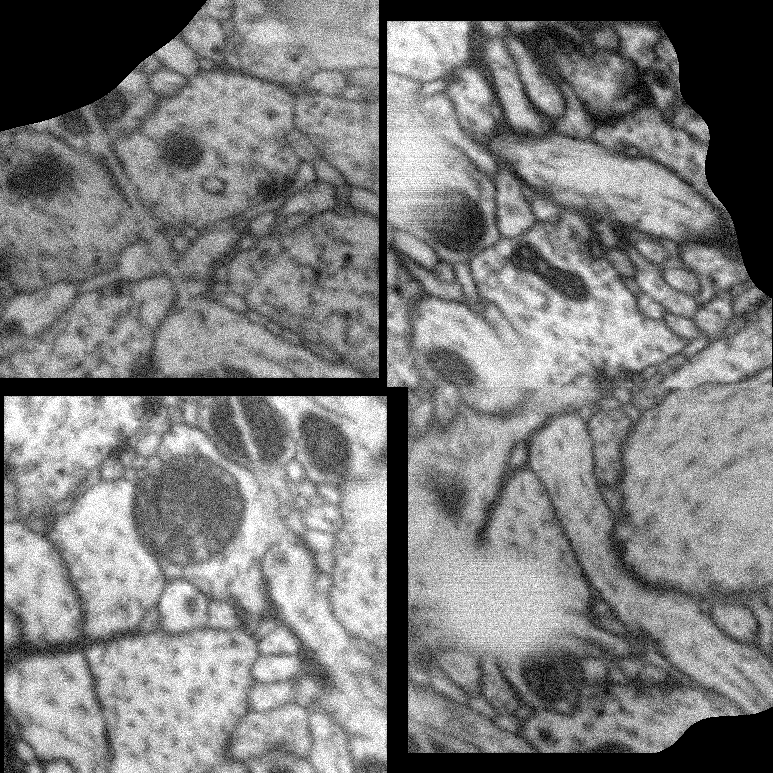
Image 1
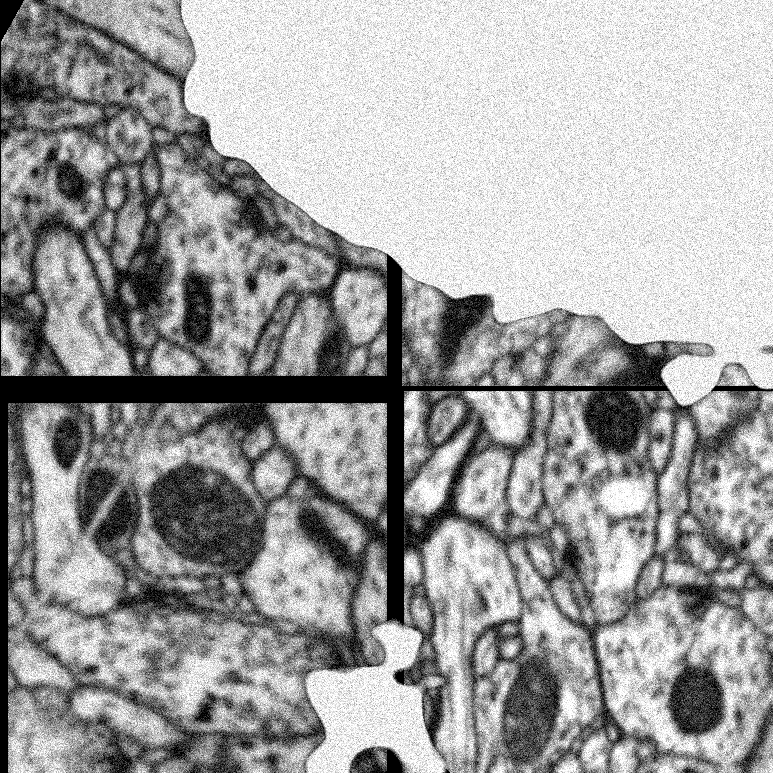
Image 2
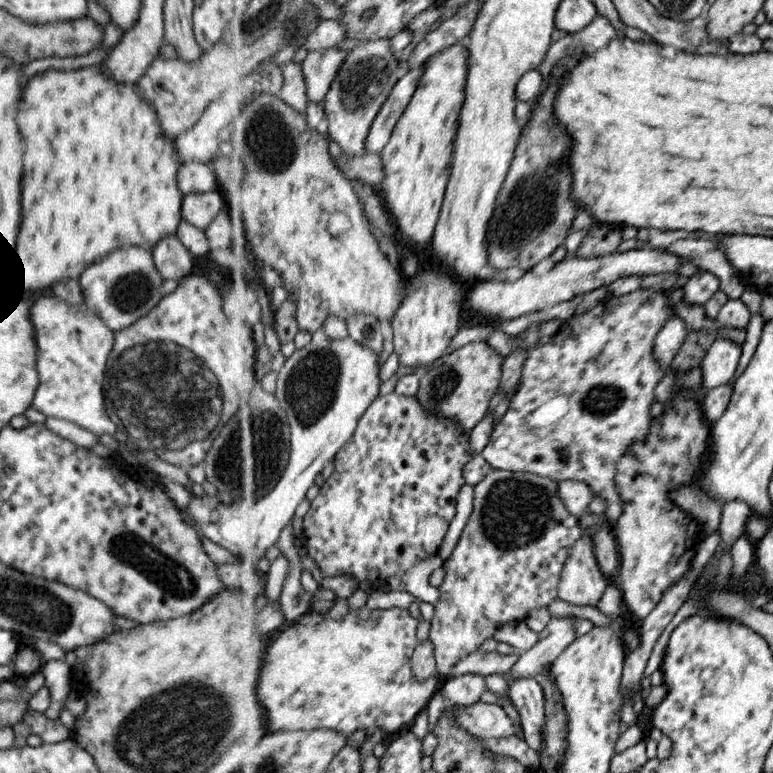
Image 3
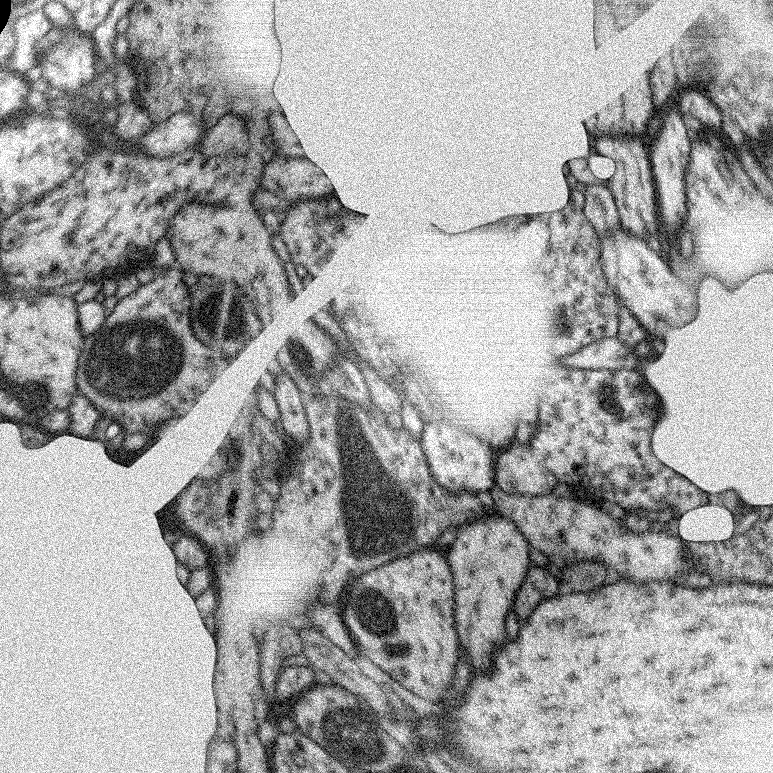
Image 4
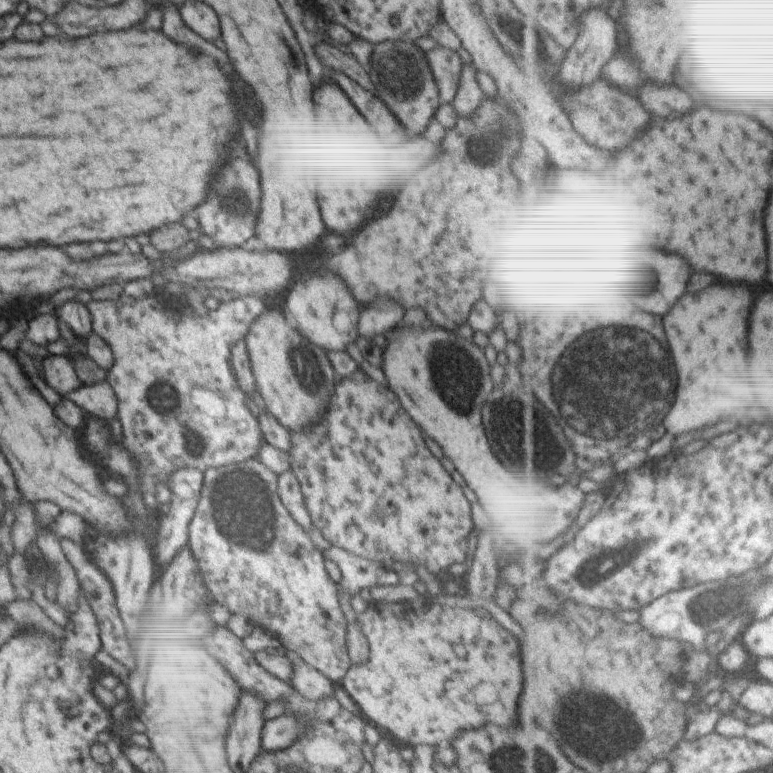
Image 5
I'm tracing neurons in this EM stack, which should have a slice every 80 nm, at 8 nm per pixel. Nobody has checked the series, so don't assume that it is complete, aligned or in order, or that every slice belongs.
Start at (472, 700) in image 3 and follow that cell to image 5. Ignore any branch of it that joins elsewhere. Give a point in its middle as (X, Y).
(308, 683)

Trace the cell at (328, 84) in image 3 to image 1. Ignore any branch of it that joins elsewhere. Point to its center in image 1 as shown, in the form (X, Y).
(499, 694)

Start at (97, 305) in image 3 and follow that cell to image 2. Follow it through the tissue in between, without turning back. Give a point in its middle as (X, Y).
(273, 475)

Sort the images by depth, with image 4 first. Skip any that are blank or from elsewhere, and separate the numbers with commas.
4, 2, 1, 5, 3

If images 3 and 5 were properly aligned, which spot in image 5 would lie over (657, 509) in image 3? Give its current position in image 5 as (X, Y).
(118, 506)

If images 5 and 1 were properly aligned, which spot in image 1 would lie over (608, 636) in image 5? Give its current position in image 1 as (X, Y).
(80, 265)

